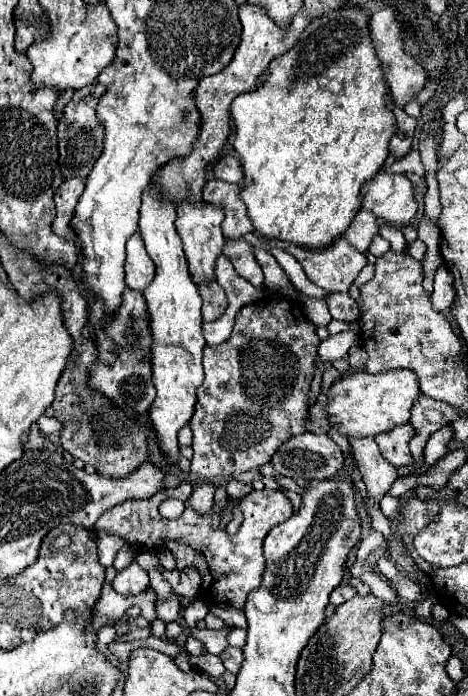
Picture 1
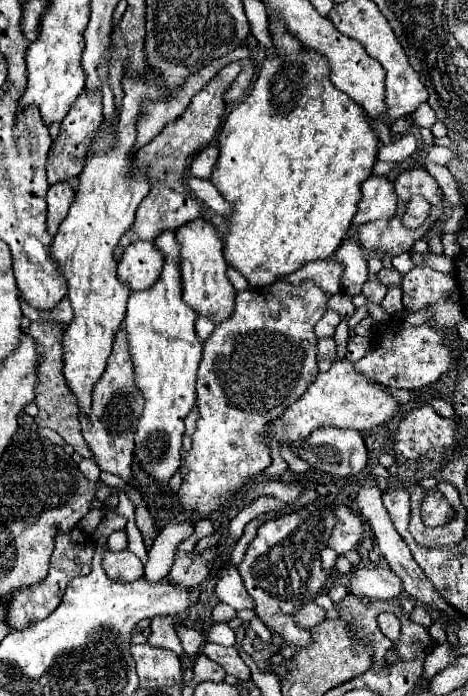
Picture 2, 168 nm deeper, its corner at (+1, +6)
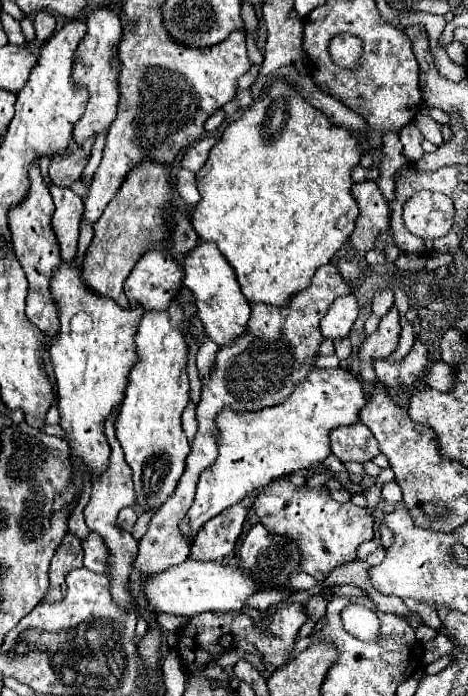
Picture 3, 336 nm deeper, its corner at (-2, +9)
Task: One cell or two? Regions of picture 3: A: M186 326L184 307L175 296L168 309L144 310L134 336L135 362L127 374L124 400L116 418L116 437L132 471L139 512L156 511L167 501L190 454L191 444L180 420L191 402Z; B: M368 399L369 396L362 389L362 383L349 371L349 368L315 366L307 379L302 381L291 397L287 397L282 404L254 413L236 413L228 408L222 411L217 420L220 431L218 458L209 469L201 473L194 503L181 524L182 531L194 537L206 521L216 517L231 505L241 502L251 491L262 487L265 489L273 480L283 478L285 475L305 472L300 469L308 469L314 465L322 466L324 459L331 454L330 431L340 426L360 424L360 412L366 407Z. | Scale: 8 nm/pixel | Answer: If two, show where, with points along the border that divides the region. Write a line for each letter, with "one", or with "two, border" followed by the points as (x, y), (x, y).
A: one
B: one

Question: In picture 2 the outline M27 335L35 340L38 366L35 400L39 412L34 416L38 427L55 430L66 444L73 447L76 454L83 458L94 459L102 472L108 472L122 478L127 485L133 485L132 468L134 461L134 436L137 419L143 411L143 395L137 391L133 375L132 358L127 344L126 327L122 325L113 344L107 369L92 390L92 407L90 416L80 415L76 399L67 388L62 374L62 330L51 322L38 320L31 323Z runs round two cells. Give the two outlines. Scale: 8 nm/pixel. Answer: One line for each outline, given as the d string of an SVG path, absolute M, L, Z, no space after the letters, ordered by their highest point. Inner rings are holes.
M38 320L31 323L28 330L26 330L26 333L35 340L38 356L36 373L37 385L34 390L34 404L37 404L39 412L37 416L34 416L34 424L41 428L47 427L51 430L55 430L55 432L65 440L66 444L73 447L76 454L80 454L83 458L92 458L87 442L85 442L85 439L83 439L83 435L81 434L76 399L72 396L72 392L69 391L69 388L67 388L65 378L62 374L62 330L55 325L52 325L51 322Z
M122 325L113 344L107 369L92 390L90 416L78 415L81 434L87 442L95 464L102 472L108 472L122 478L127 485L133 485L132 468L134 461L134 436L137 419L143 411L143 395L137 391L133 375L132 358L127 344L126 327Z

